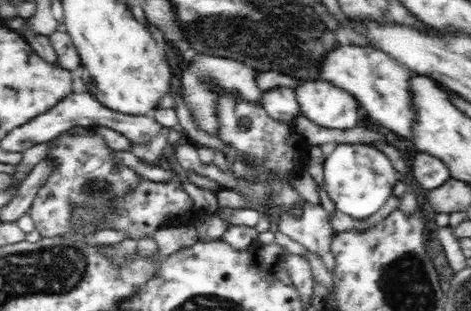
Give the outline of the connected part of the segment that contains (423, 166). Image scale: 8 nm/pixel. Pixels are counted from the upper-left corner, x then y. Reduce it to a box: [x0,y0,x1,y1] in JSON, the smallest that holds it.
[411,152,452,190]

